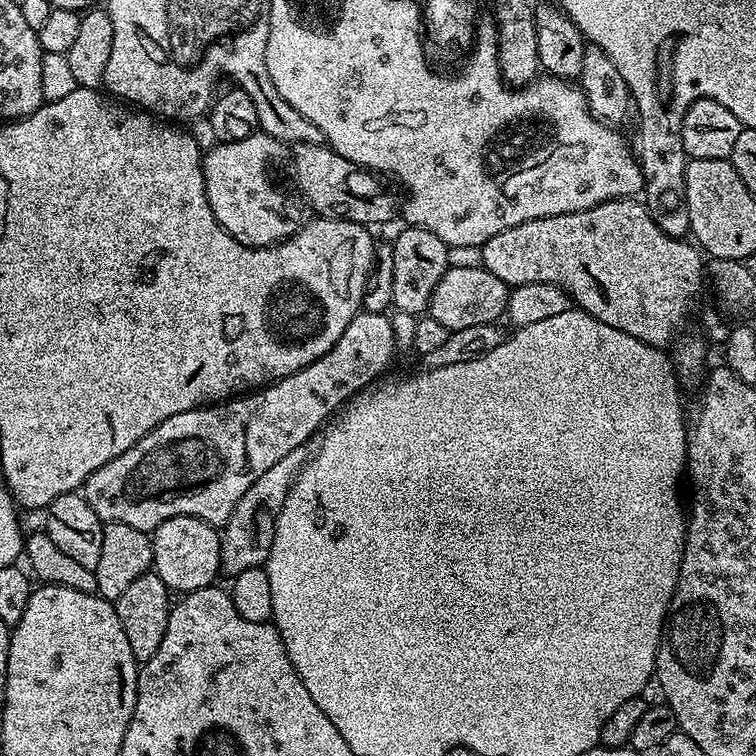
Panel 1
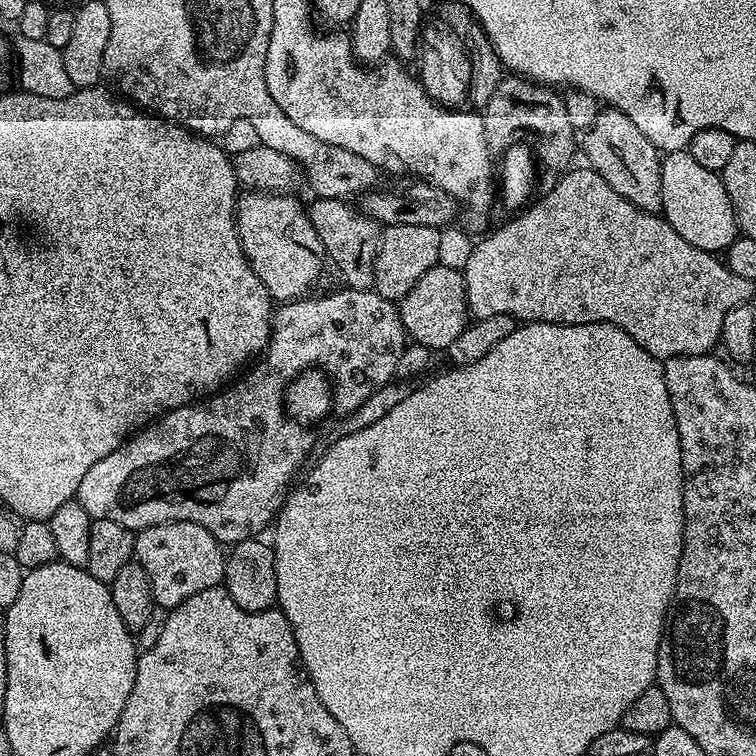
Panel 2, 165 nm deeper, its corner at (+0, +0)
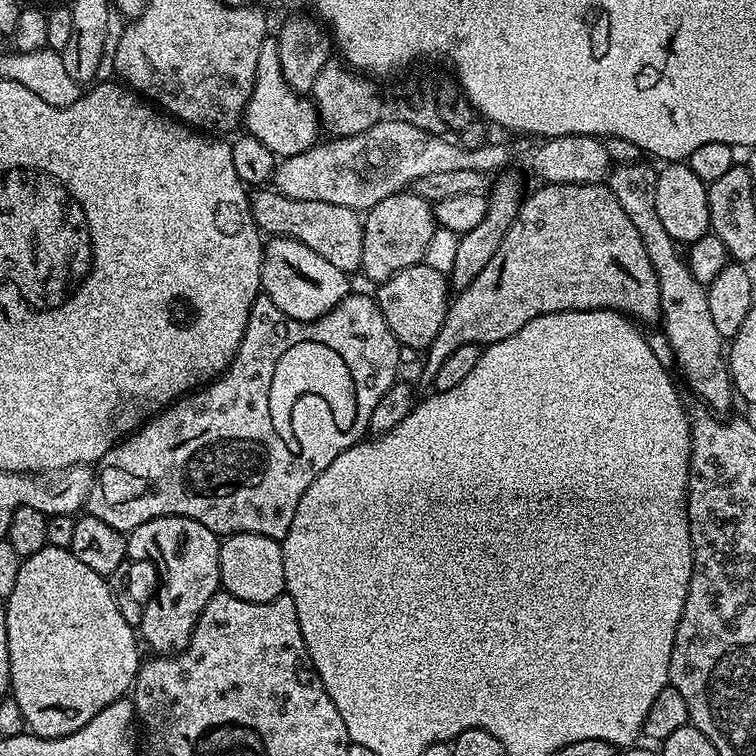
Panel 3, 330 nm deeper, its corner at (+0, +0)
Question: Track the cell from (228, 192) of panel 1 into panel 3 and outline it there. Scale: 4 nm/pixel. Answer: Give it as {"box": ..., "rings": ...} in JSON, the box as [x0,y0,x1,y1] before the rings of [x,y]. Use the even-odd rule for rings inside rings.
{"box":[260,236,349,318],"rings":[[[273,236],[265,243],[260,287],[263,295],[268,296],[270,302],[274,302],[274,306],[278,306],[278,310],[290,318],[322,318],[349,296],[348,280],[349,273],[338,270],[338,266],[326,262],[326,258],[310,250],[310,246],[302,246],[302,242],[285,236]]]}

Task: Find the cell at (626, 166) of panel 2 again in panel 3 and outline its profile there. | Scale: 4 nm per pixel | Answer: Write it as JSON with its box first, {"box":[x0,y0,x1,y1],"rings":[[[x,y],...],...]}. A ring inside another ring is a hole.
{"box":[610,162,734,408],"rings":[[[635,162],[617,167],[610,176],[612,193],[618,198],[622,210],[626,210],[630,222],[634,222],[646,246],[646,254],[650,258],[652,268],[656,271],[664,332],[668,335],[668,344],[676,355],[676,364],[680,367],[685,382],[706,403],[713,404],[716,408],[724,408],[734,400],[734,389],[732,377],[728,375],[725,345],[720,345],[723,343],[718,334],[718,326],[714,326],[714,318],[710,318],[710,302],[705,285],[699,284],[692,276],[685,257],[679,252],[681,249],[677,241],[673,240],[670,234],[666,234],[666,226],[662,226],[662,218],[658,218],[654,206],[657,169],[647,168],[642,163]]]}

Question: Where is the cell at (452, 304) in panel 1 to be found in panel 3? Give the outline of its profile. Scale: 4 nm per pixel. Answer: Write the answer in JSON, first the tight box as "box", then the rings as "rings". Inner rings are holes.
{"box":[374,262,450,349],"rings":[[[421,262],[394,274],[377,288],[380,289],[374,292],[375,302],[397,342],[405,349],[428,349],[434,338],[438,338],[438,330],[442,330],[442,322],[448,317],[450,284],[445,273]]]}

